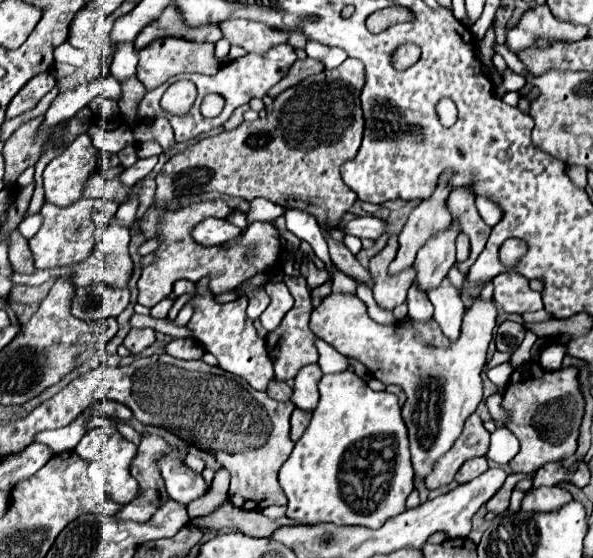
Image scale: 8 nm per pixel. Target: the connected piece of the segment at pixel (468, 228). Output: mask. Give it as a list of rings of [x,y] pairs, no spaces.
[[[469,188],[453,190],[447,198],[447,210],[451,214],[451,220],[455,220],[461,228],[461,232],[465,232],[470,239],[471,254],[469,260],[463,264],[457,264],[459,272],[465,276],[469,266],[475,262],[479,252],[485,248],[487,238],[491,234],[491,226],[487,226],[479,220],[479,212],[475,208],[475,194]]]

